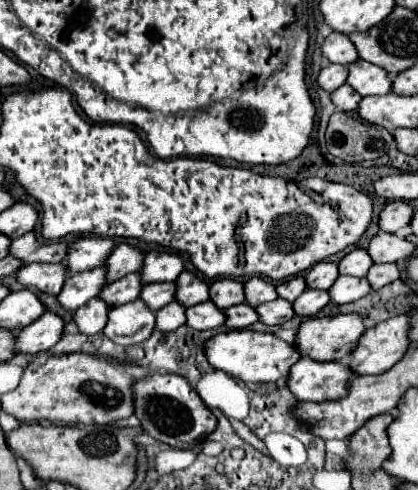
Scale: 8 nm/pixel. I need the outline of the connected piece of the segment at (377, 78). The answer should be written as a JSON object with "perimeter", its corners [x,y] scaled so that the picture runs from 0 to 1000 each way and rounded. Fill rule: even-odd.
{"perimeter":[[[868,120],[835,133],[835,157],[830,169],[854,186],[873,194],[921,194],[935,186],[935,157],[921,141],[907,141],[902,133],[888,133]]]}

